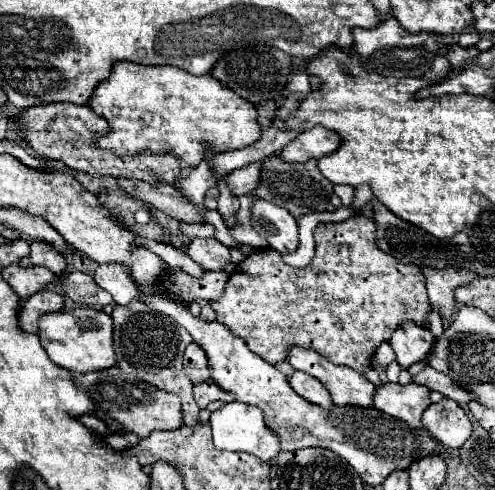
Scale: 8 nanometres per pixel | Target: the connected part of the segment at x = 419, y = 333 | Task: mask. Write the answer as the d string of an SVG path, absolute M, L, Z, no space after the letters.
M406 320L404 324L400 324L400 328L392 334L390 338L390 346L396 352L396 360L402 368L408 368L410 364L424 360L428 350L432 348L432 340L434 336L430 334L430 330L426 330L424 326Z

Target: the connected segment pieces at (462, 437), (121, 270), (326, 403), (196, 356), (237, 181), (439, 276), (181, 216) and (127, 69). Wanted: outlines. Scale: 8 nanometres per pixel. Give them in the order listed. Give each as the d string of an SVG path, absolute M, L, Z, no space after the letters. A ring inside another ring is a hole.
M442 398L438 404L430 404L422 414L422 424L438 442L446 448L460 448L472 434L472 424L460 404L450 398Z
M100 264L94 272L94 282L104 288L116 304L128 304L134 298L140 298L136 292L136 284L128 280L128 268L122 264Z
M294 370L294 374L288 378L288 384L292 386L292 390L296 390L304 400L318 404L322 408L332 408L334 402L330 398L330 392L324 388L324 384L316 378L312 378L310 374L304 374L300 370Z
M194 342L184 352L184 372L192 384L200 384L208 380L208 362L204 350Z
M254 162L250 166L244 166L244 168L230 172L228 174L228 186L232 188L232 192L236 192L236 196L250 194L258 188L260 174L262 174L262 162Z
M422 268L422 274L426 278L426 290L432 308L448 322L456 312L452 288L456 288L456 284L464 284L464 280L472 280L472 276L476 274L464 268L446 268L446 270Z
M124 176L116 178L116 182L126 194L130 194L136 200L148 202L152 208L162 210L166 216L172 216L172 218L188 222L188 224L204 222L200 218L198 210L190 202L186 202L170 184L164 184L164 182L150 184L144 180L132 180L132 178L124 178Z
M116 62L110 70L108 80L94 88L90 98L90 108L108 120L108 132L96 134L96 144L114 150L116 154L134 154L138 150L168 152L184 160L188 166L196 168L204 158L204 144L210 144L216 152L238 150L260 138L260 126L256 124L256 108L236 96L230 88L224 88L212 76L192 76L190 72L172 66L142 66L134 62Z

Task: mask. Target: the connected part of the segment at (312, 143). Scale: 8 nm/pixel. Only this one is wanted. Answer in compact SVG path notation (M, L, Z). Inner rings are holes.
M314 126L308 132L298 134L292 144L280 150L284 162L306 162L310 158L320 158L334 152L340 146L340 136L332 134L324 126Z

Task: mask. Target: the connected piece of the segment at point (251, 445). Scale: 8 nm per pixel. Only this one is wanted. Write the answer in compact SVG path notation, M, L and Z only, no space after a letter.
M230 402L224 404L220 410L210 414L210 426L212 426L212 438L214 438L214 446L218 450L240 450L240 452L248 452L258 456L260 460L272 460L280 448L278 448L278 438L276 434L272 434L266 424L264 424L264 416L260 412L260 408L256 406L248 406L248 404L240 404L240 402Z

